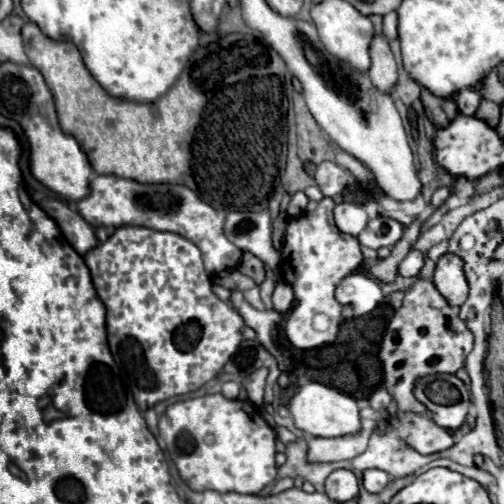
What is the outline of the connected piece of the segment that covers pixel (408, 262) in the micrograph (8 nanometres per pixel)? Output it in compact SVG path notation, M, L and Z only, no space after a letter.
M410 249L408 255L404 257L404 261L398 265L398 273L402 277L416 277L422 267L424 267L424 253Z

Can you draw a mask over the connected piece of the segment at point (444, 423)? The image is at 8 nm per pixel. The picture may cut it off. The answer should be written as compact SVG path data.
M420 385L416 387L416 397L428 407L432 421L436 421L440 427L456 431L458 427L464 425L466 415L468 415L468 407L470 407L468 401L458 401L458 403L454 403L454 405L436 405L436 403L432 403L432 401L426 397L426 393L424 393L424 389L422 389Z

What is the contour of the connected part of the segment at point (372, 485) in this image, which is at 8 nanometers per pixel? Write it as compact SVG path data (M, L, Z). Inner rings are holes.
M366 469L364 471L364 489L368 493L380 493L380 489L384 489L390 481L390 475L380 471L380 469Z

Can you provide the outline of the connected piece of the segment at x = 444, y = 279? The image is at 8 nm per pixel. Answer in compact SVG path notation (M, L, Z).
M446 253L438 259L436 271L434 271L434 283L436 289L448 299L450 305L460 307L468 297L468 281L464 275L464 261L454 255Z

